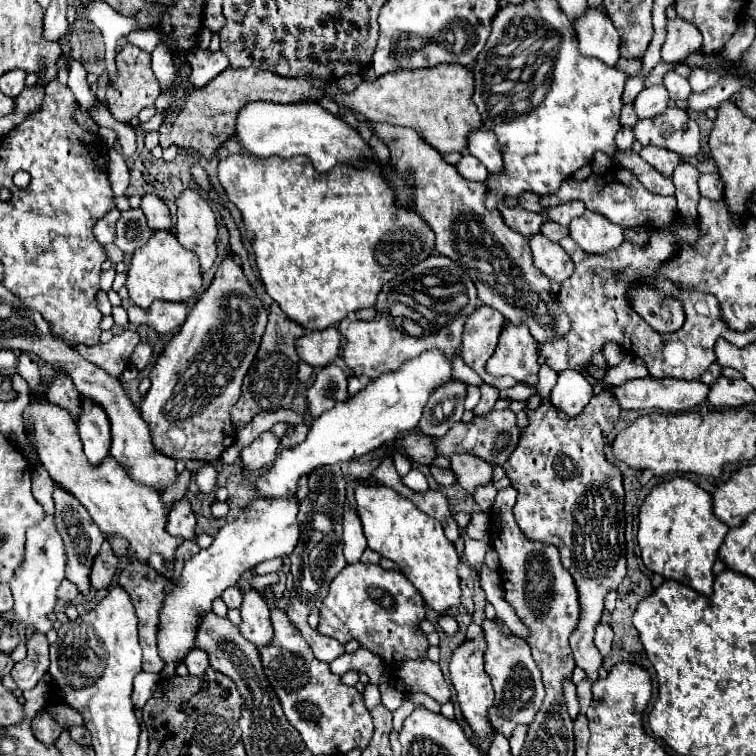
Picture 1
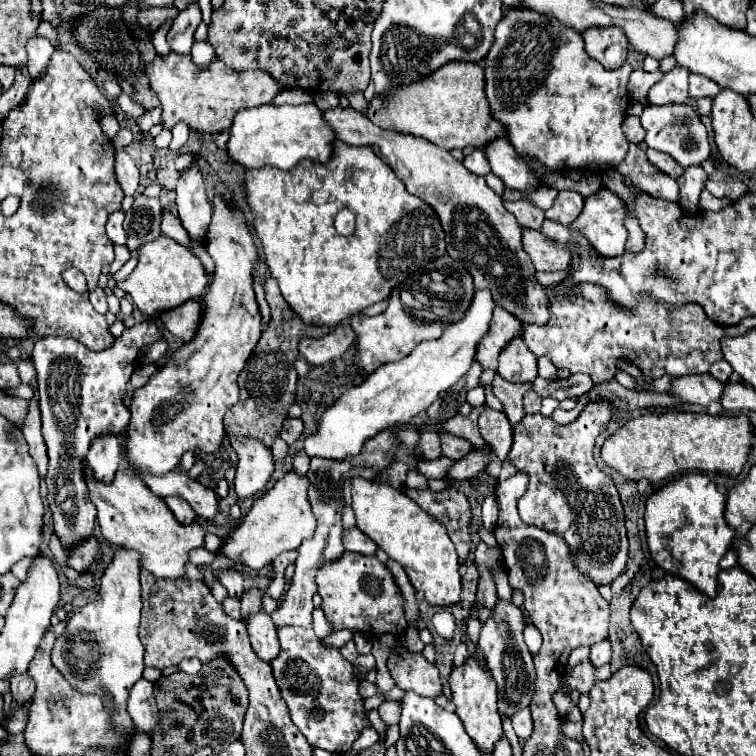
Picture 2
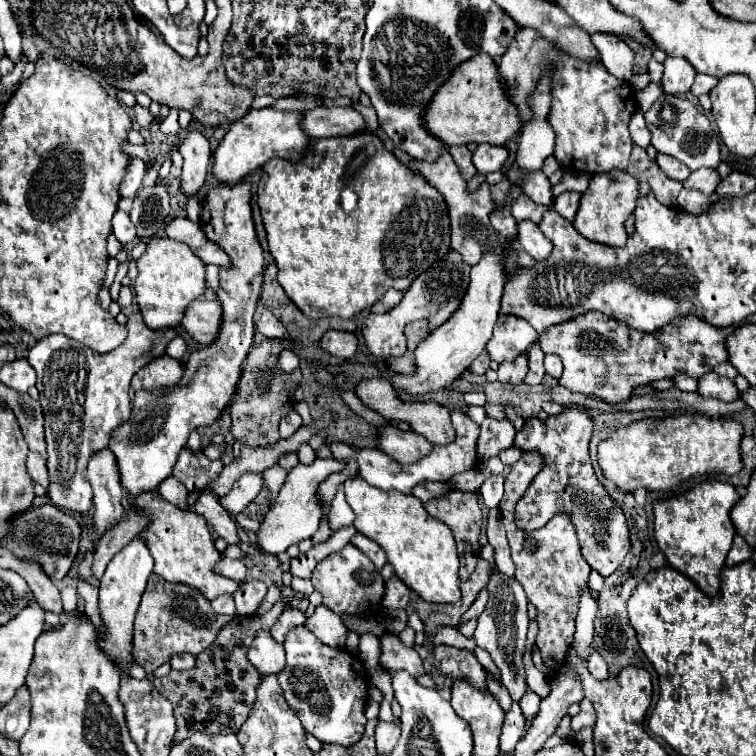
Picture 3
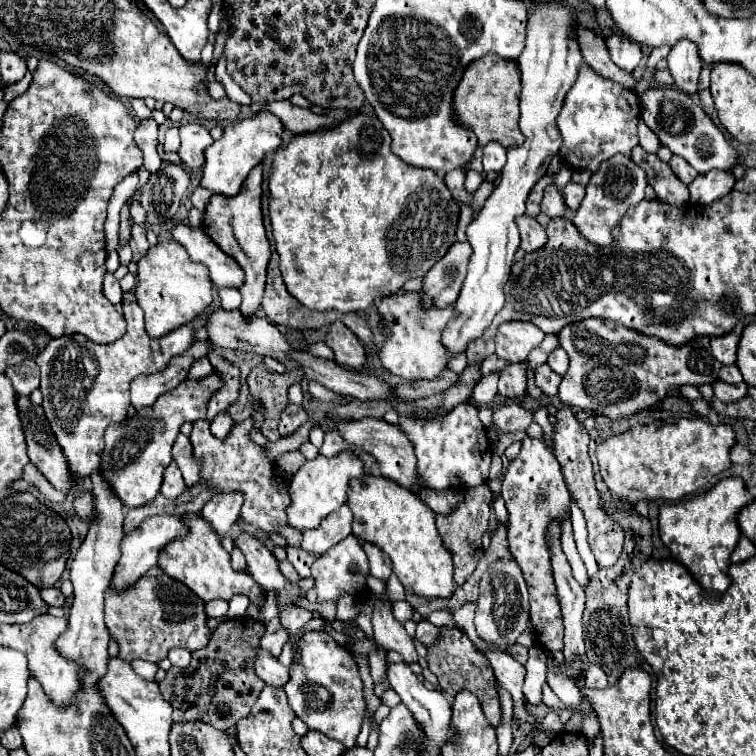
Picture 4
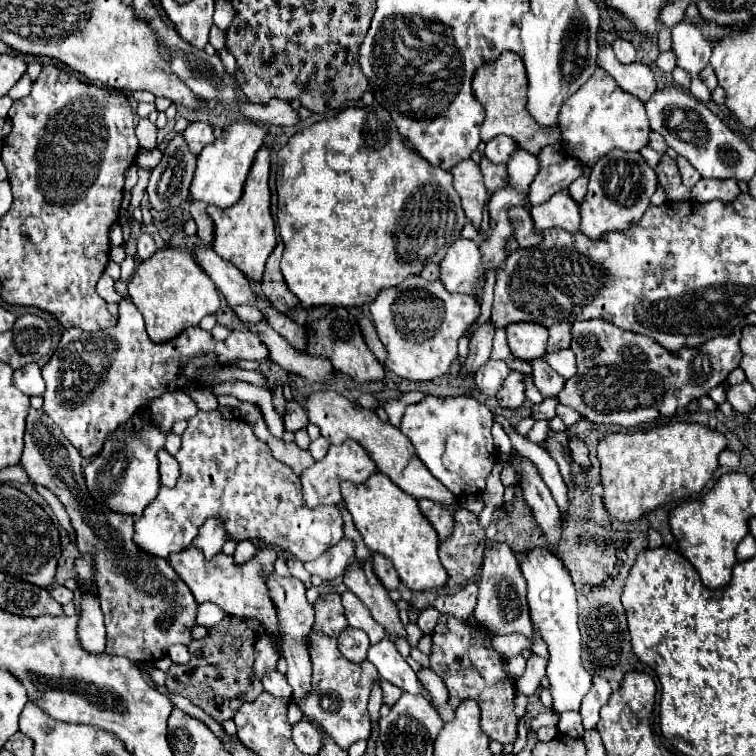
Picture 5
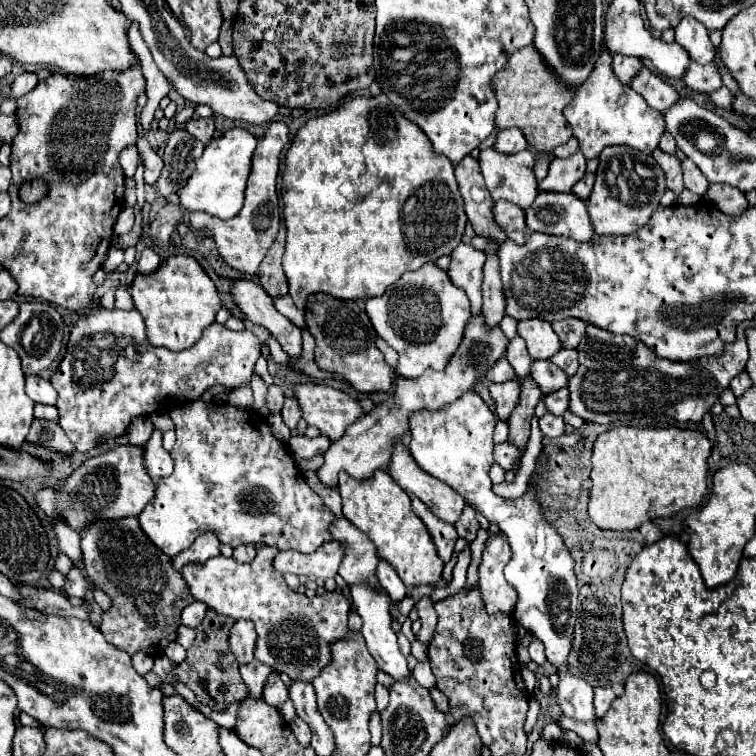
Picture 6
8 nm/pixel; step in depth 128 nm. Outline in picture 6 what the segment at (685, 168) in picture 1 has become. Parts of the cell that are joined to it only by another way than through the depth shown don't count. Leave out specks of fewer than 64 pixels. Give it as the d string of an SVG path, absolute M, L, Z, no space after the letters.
M710 184L706 194L714 206L718 206L722 212L726 212L730 216L740 216L740 212L744 212L748 208L746 194L740 192L738 188L726 186L726 184Z

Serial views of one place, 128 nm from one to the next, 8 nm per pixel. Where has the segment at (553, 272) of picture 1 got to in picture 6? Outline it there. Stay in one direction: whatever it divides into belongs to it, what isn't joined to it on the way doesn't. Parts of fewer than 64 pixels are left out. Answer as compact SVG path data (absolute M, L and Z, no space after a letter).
M496 202L492 212L494 212L496 224L506 232L506 236L516 244L524 244L524 234L526 234L524 210L516 208L516 204L512 202Z

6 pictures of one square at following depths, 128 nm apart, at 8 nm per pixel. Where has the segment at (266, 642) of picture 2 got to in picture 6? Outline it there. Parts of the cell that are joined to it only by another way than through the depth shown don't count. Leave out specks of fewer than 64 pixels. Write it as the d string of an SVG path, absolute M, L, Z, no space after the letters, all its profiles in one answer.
M272 672L272 674L268 676L268 680L266 680L266 684L264 684L264 694L262 694L262 698L264 698L266 704L270 704L270 706L274 706L274 708L278 708L278 706L282 706L282 704L286 702L286 698L288 698L288 688L286 688L284 682L280 680L278 672Z

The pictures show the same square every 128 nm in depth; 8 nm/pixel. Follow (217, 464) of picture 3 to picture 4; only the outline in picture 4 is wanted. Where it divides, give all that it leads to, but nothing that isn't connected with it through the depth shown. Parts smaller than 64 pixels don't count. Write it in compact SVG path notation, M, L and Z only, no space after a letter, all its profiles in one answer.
M178 434L176 444L172 446L172 458L174 458L174 462L180 466L186 484L188 484L188 486L196 484L196 480L200 478L200 472L196 472L196 462L194 462L194 458L192 458L192 444L190 444L188 436Z

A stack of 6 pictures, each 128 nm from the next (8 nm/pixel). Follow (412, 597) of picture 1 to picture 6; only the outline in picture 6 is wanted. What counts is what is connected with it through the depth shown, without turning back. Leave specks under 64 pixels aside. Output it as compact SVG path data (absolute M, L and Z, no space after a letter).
M324 542L312 554L300 552L278 552L274 558L274 568L280 574L294 574L294 576L316 576L322 580L334 578L338 574L338 566L342 562L342 546L336 542Z

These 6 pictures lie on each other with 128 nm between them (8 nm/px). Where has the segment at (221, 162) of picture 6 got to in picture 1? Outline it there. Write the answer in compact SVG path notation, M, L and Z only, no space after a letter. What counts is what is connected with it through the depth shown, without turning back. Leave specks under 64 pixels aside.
M250 102L238 112L236 138L242 148L254 158L292 158L304 154L320 172L332 170L340 162L360 160L360 156L374 158L372 148L362 136L346 122L324 110L318 102L296 102L296 104L274 104L274 102Z

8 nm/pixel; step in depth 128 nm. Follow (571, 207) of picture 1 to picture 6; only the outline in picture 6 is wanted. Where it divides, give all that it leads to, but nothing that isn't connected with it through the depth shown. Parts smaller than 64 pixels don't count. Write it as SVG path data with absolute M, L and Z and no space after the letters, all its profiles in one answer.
M586 172L586 176L574 184L572 192L574 192L578 198L588 200L588 196L590 196L590 192L592 192L592 186L594 186L594 174L592 174L592 172Z

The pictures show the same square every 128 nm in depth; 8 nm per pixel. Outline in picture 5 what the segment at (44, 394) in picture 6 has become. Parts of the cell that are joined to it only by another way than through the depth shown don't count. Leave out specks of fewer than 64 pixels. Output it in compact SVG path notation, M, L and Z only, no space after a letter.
M28 364L14 372L14 386L22 390L26 396L42 396L44 394L44 378L40 376L38 364Z

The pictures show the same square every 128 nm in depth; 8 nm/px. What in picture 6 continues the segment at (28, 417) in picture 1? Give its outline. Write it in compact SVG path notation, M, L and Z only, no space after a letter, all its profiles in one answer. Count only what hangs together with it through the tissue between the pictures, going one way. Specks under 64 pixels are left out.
M262 546L250 564L238 564L222 554L206 564L188 564L182 576L194 600L202 600L208 608L228 618L246 618L254 622L258 632L256 658L276 672L288 674L292 680L314 680L330 664L330 646L348 632L350 600L340 592L324 592L314 598L292 592L284 578L274 570L272 560L278 554L272 546Z

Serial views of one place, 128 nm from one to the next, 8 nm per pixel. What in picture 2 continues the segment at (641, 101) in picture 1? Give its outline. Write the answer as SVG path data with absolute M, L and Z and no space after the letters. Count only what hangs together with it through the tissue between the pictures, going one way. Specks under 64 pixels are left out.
M674 66L670 72L666 72L662 76L662 80L658 84L654 84L648 92L648 102L650 104L672 104L685 103L689 97L690 72L686 68Z

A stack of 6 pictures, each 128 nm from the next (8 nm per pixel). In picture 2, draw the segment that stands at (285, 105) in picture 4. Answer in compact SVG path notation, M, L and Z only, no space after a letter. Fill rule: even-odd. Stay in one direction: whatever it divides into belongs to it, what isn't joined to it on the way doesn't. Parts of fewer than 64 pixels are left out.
M328 108L322 112L326 124L334 136L346 144L370 146L376 144L382 150L384 160L392 166L396 176L404 182L406 190L420 196L440 216L446 232L446 252L454 260L462 262L474 278L476 288L490 288L494 302L510 310L522 320L522 324L546 324L550 318L550 302L544 288L534 278L534 264L522 248L522 228L516 218L504 208L502 198L488 188L484 176L476 176L464 168L462 162L454 160L452 154L424 138L384 130L368 120L366 114L354 108ZM508 278L510 280L504 280Z

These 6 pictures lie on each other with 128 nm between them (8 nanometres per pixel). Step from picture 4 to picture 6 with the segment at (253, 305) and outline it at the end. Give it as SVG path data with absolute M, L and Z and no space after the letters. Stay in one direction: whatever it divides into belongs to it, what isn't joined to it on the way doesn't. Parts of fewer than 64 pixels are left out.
M272 122L268 126L266 134L258 140L258 146L254 150L252 172L250 172L248 188L246 188L246 202L238 216L234 216L232 220L220 220L220 218L208 216L204 212L190 214L190 228L194 232L210 230L220 256L238 272L256 274L260 262L264 260L268 248L272 246L272 242L278 234L280 200L278 200L278 192L276 192L276 182L278 182L278 170L280 170L280 152L284 150L286 144L288 144L288 126L284 122Z

